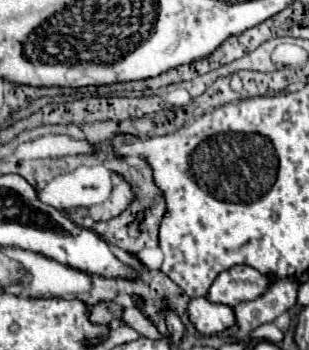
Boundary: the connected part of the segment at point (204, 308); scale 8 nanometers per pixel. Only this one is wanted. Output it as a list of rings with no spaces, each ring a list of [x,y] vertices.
[[[206,296],[192,298],[188,302],[188,318],[200,334],[218,334],[236,324],[234,308],[226,304],[214,304]]]

